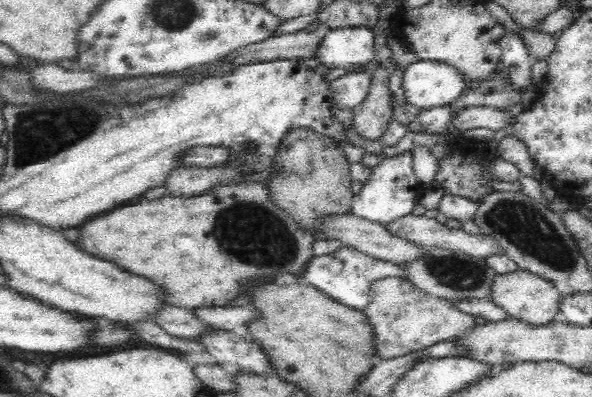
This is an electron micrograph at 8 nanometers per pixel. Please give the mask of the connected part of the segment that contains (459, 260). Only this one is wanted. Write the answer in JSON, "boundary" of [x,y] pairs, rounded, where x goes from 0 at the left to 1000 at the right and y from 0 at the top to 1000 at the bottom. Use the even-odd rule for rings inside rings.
{"boundary":[[[723,627],[696,662],[676,662],[681,703],[696,713],[723,746],[742,753],[774,758],[774,753],[824,753],[831,733],[831,705],[836,683],[824,675],[818,650],[799,647],[750,627]]]}

